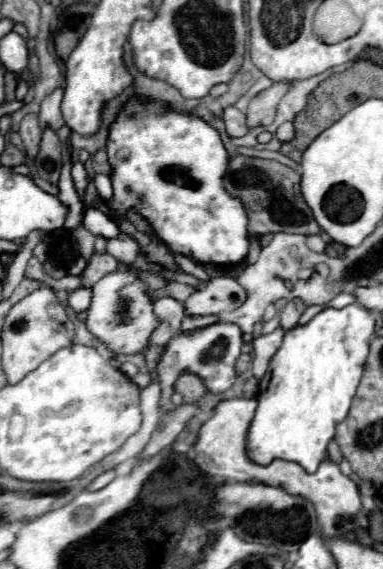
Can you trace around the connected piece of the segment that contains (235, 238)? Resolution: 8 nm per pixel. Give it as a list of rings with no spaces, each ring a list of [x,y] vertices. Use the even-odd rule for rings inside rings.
[[[132,96],[124,108],[118,112],[116,120],[110,124],[108,128],[108,140],[106,140],[106,154],[108,154],[108,164],[110,164],[110,180],[112,180],[112,188],[114,188],[114,194],[112,198],[108,200],[108,216],[118,222],[118,218],[122,220],[128,220],[128,212],[130,210],[136,210],[150,226],[152,230],[156,232],[156,236],[164,242],[164,246],[168,248],[168,252],[172,254],[184,254],[188,256],[190,260],[194,260],[196,264],[210,264],[210,266],[224,266],[224,264],[238,264],[246,258],[248,254],[248,244],[250,244],[250,238],[248,238],[248,216],[246,216],[246,210],[242,206],[242,202],[234,196],[230,196],[226,190],[224,190],[224,174],[226,174],[226,168],[228,168],[228,152],[222,144],[222,138],[218,134],[216,128],[212,128],[206,120],[198,118],[198,116],[192,116],[188,112],[180,112],[176,110],[174,106],[162,102],[162,100],[146,100],[146,98],[138,98],[138,96]]]

